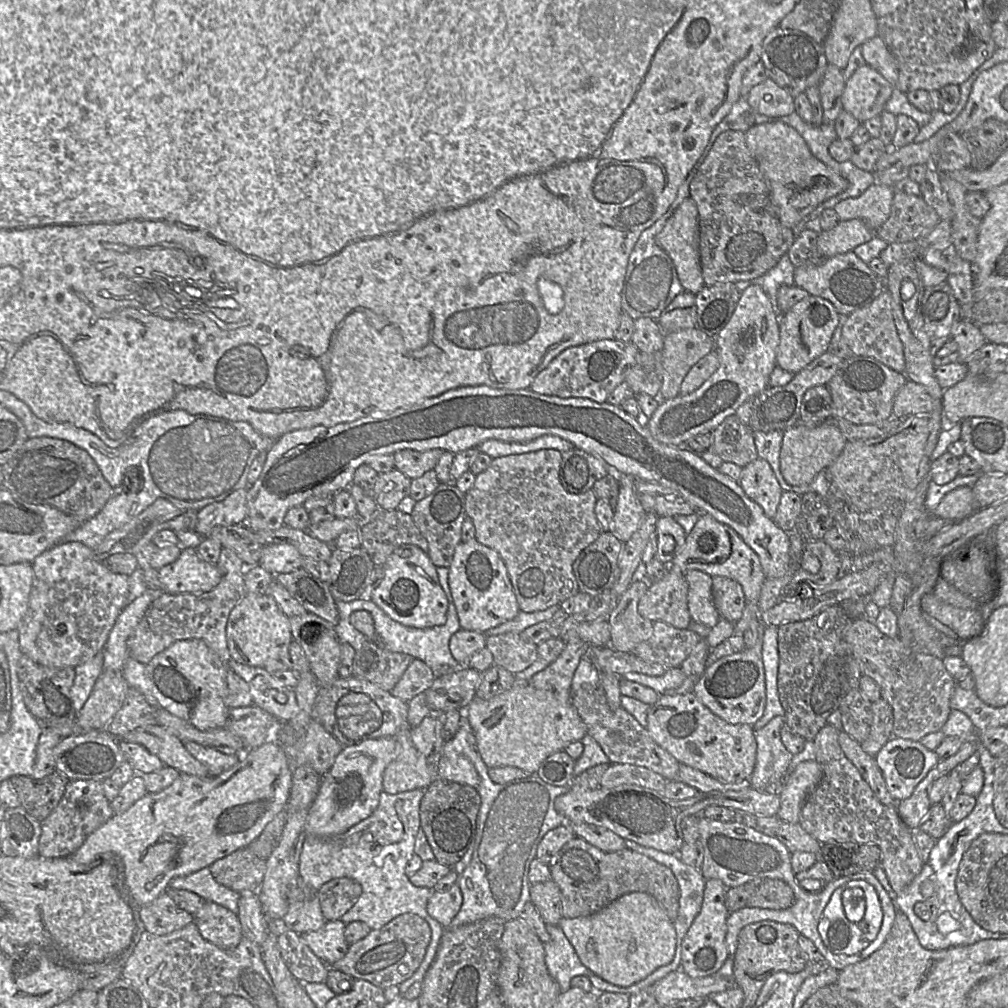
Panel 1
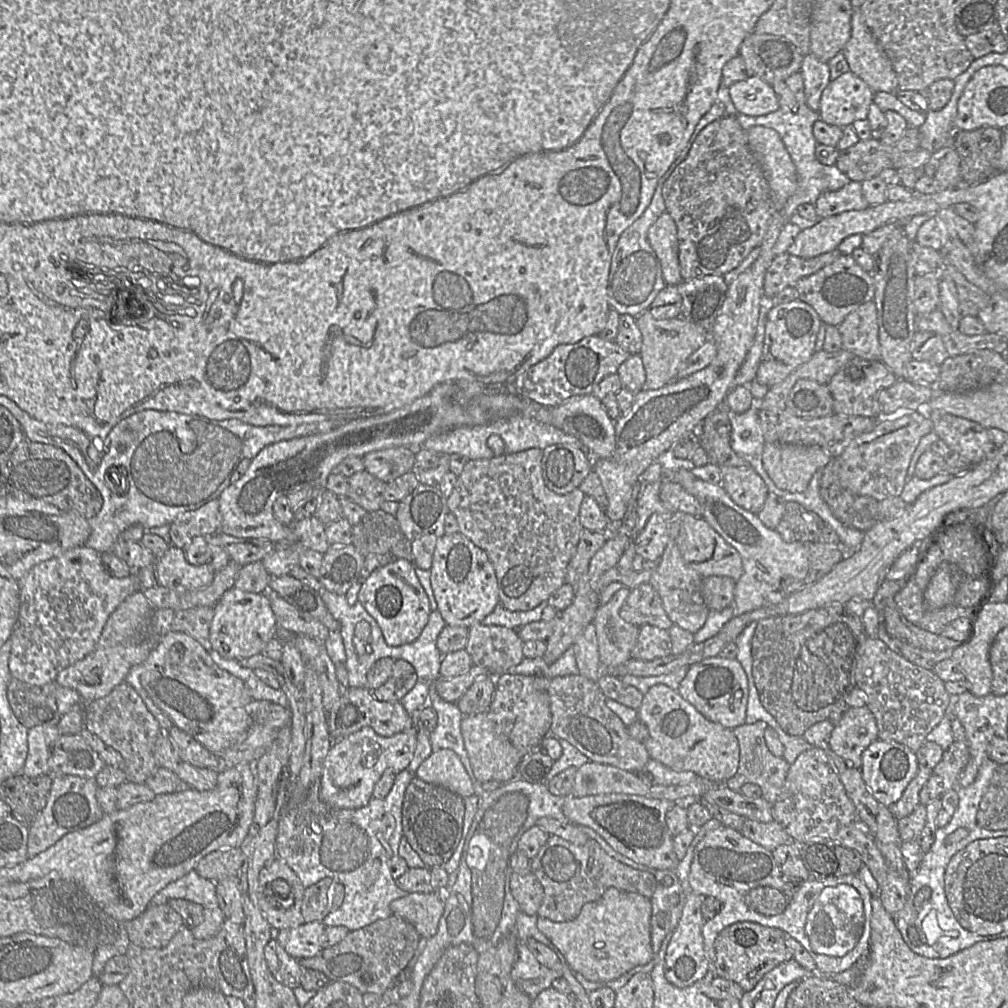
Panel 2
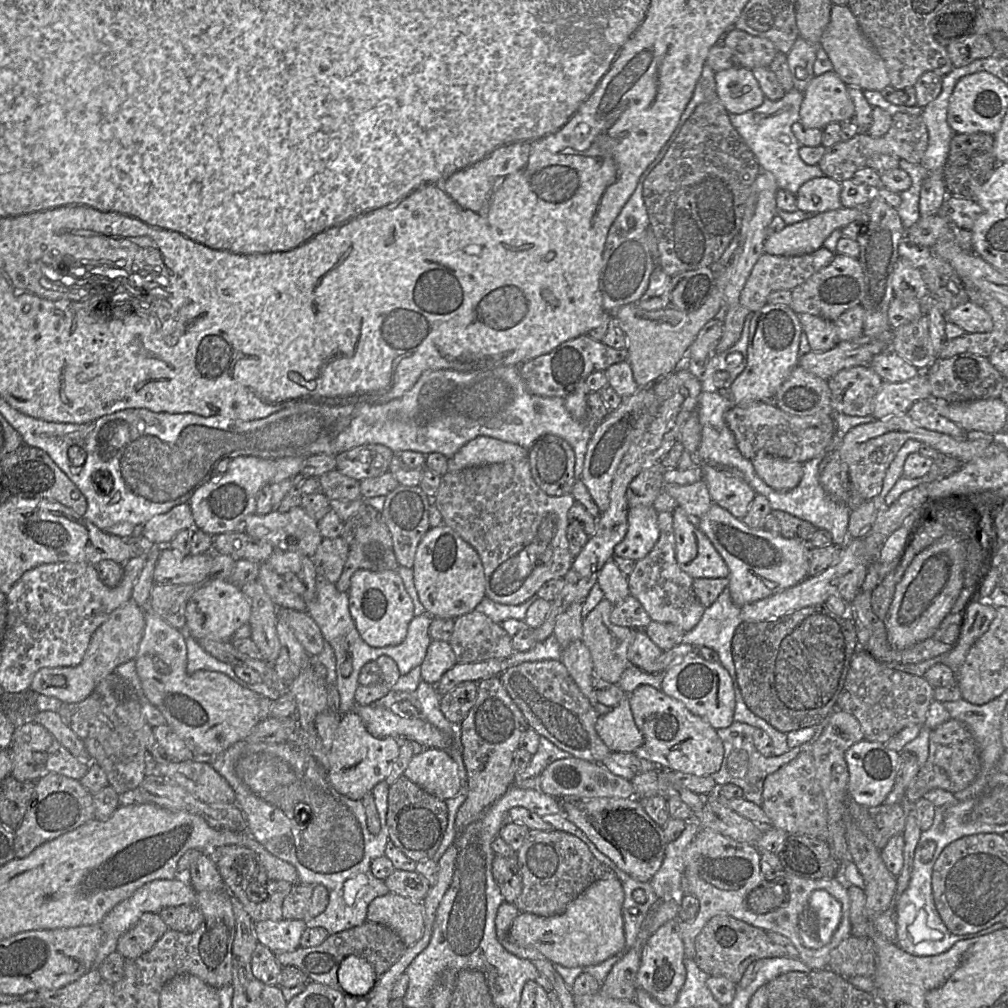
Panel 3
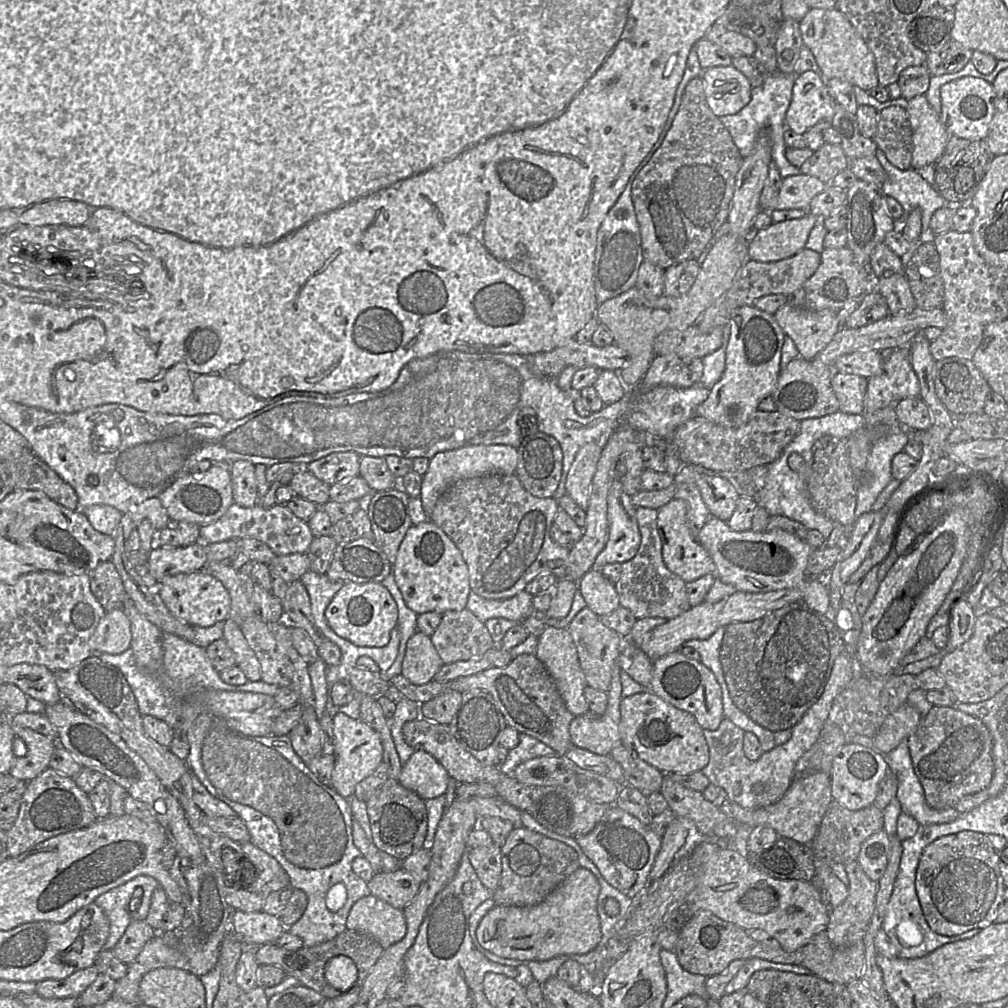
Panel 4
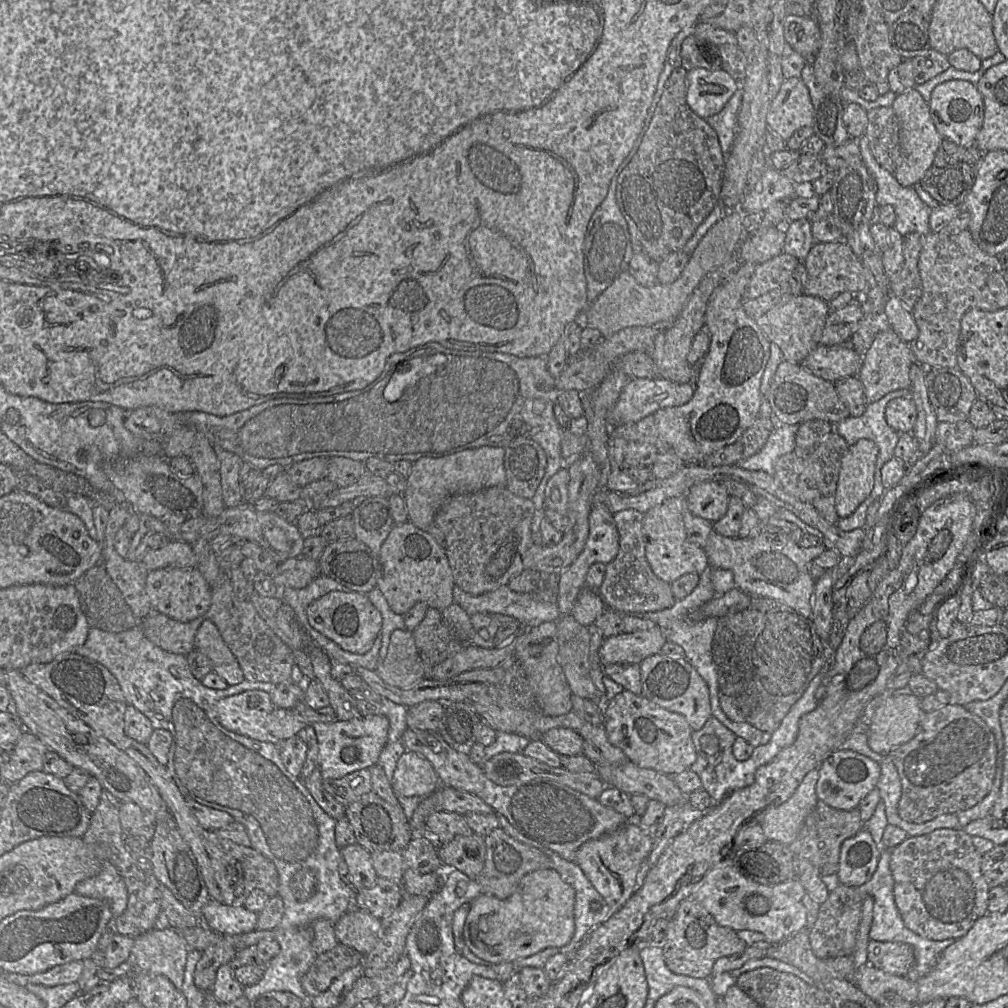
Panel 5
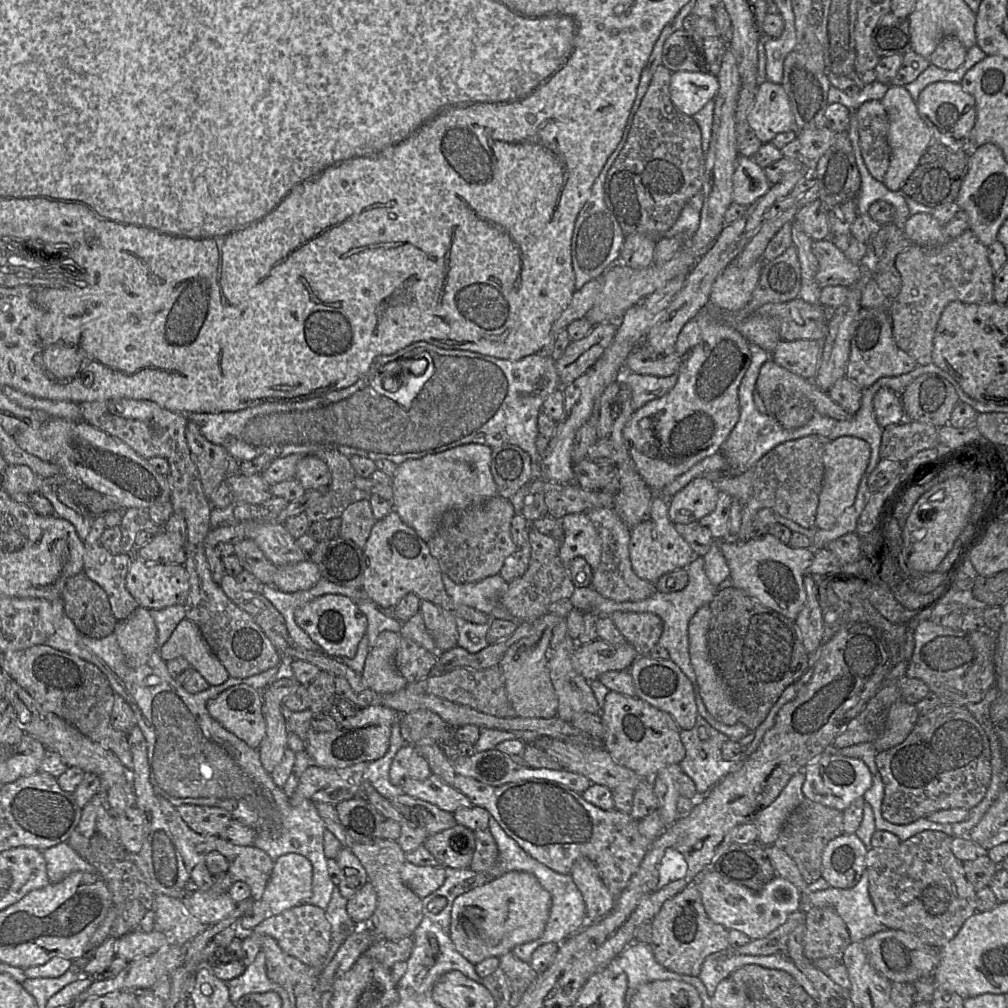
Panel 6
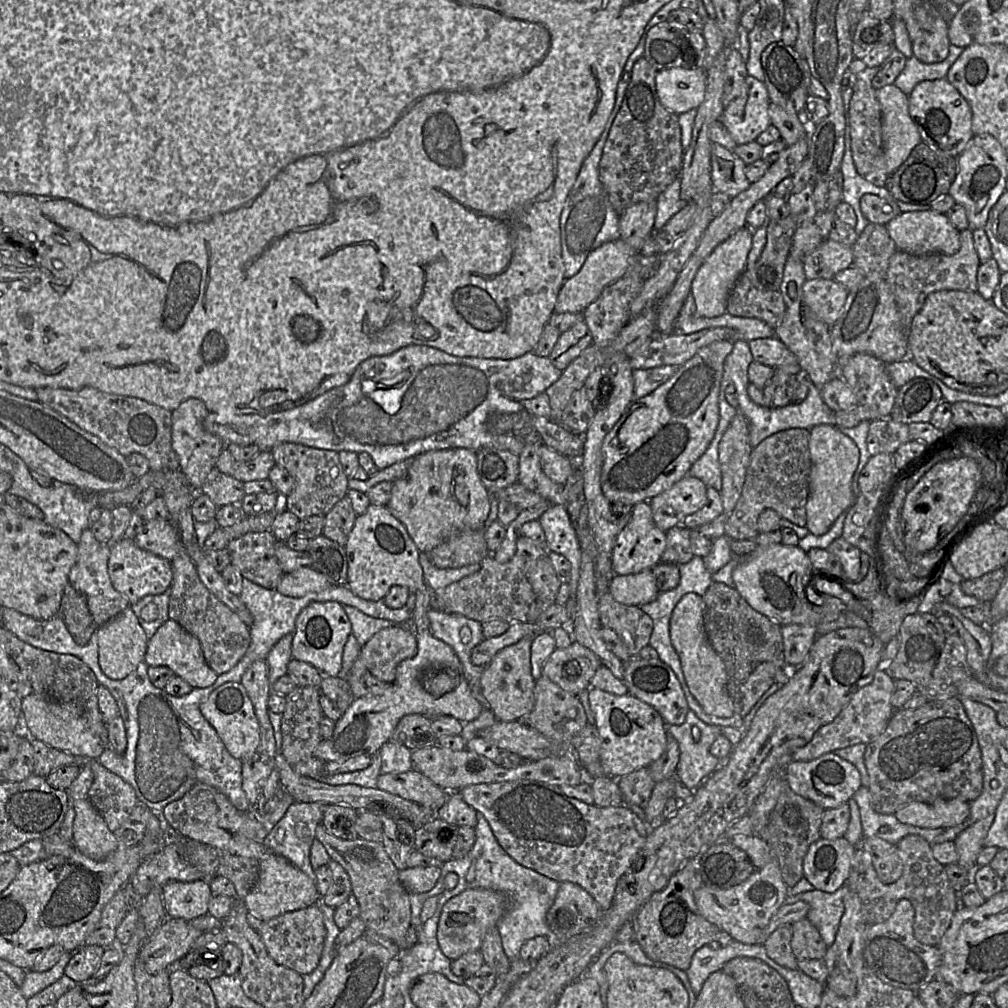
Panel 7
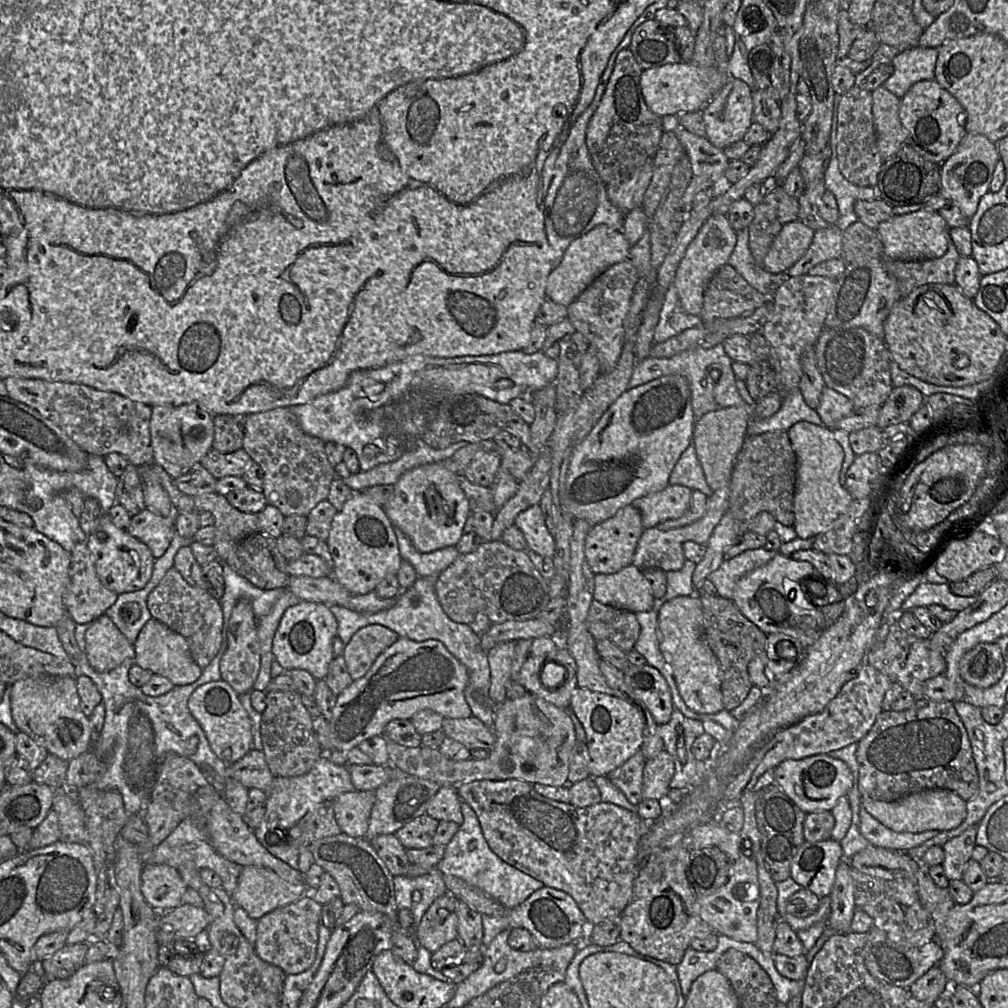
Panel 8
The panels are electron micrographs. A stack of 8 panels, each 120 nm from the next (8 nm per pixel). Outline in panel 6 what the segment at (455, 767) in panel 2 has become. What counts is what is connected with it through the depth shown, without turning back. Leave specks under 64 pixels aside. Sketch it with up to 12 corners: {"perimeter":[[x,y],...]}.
{"perimeter":[[413,745],[393,758],[389,776],[394,785],[405,779],[424,780],[432,774]]}

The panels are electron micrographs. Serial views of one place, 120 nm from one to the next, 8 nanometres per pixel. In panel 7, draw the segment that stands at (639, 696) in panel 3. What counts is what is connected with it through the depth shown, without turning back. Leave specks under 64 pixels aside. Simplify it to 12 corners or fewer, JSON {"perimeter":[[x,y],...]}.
{"perimeter":[[588,693],[615,780],[665,751],[667,724],[627,694]]}

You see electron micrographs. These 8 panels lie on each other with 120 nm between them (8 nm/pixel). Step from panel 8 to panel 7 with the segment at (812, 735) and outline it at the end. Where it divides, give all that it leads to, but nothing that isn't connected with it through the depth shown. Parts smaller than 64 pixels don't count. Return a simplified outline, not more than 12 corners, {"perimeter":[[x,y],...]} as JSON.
{"perimeter":[[878,669],[837,717],[791,756],[810,761],[869,744],[894,712],[894,680]]}

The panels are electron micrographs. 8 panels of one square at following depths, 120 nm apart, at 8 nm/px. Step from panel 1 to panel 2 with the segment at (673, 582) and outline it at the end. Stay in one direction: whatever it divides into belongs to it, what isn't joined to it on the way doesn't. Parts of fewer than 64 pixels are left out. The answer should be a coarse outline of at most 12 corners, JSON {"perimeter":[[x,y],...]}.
{"perimeter":[[649,583],[631,589],[620,616],[637,627],[674,625]]}

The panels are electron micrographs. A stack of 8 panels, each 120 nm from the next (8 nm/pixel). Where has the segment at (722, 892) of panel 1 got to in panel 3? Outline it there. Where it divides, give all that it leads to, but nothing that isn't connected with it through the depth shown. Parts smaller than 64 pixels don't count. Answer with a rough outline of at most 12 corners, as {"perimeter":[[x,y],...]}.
{"perimeter":[[680,923],[649,937],[637,988],[665,1006],[686,980]]}

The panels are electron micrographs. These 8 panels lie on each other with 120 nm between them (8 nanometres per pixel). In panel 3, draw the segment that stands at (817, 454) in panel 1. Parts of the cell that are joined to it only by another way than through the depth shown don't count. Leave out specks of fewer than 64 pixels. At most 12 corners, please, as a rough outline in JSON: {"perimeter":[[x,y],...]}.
{"perimeter":[[757,454],[752,463],[771,488],[800,483],[803,463]]}

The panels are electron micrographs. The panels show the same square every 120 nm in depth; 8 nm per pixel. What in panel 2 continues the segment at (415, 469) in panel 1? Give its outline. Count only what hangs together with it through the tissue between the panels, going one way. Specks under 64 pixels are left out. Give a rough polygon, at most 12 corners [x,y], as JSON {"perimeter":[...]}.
{"perimeter":[[415,449],[365,454],[366,472],[387,483],[415,468]]}

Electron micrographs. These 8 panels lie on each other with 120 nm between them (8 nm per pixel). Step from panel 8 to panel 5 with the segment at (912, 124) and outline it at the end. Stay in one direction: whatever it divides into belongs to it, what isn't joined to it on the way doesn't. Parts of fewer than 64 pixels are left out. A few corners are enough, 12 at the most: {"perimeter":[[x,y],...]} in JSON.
{"perimeter":[[950,80],[928,102],[944,139],[975,145],[984,121],[976,85]]}

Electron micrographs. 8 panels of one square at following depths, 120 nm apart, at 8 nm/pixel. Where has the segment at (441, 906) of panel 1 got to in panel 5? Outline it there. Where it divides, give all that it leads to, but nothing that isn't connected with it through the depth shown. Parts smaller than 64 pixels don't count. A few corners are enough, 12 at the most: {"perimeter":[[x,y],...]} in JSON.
{"perimeter":[[355,906],[335,924],[340,944],[366,955],[381,920]]}

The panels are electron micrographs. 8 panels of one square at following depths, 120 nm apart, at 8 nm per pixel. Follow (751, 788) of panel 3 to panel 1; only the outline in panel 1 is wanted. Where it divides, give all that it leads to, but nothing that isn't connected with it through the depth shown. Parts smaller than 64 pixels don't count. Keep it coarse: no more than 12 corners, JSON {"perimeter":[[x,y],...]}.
{"perimeter":[[784,716],[755,730],[748,781],[765,790],[785,778],[793,754],[781,739]]}

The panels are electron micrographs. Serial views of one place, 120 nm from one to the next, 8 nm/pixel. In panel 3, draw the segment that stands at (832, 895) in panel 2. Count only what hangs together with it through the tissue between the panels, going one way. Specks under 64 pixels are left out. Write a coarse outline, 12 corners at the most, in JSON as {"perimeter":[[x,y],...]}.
{"perimeter":[[815,892],[798,918],[798,935],[812,949],[829,945],[842,905]]}

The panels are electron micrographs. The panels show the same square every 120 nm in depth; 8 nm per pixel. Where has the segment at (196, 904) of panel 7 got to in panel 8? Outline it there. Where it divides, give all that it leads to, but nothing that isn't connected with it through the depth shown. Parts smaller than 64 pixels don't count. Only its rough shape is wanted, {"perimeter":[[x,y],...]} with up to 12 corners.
{"perimeter":[[143,864],[141,891],[164,913],[187,888],[175,868]]}

